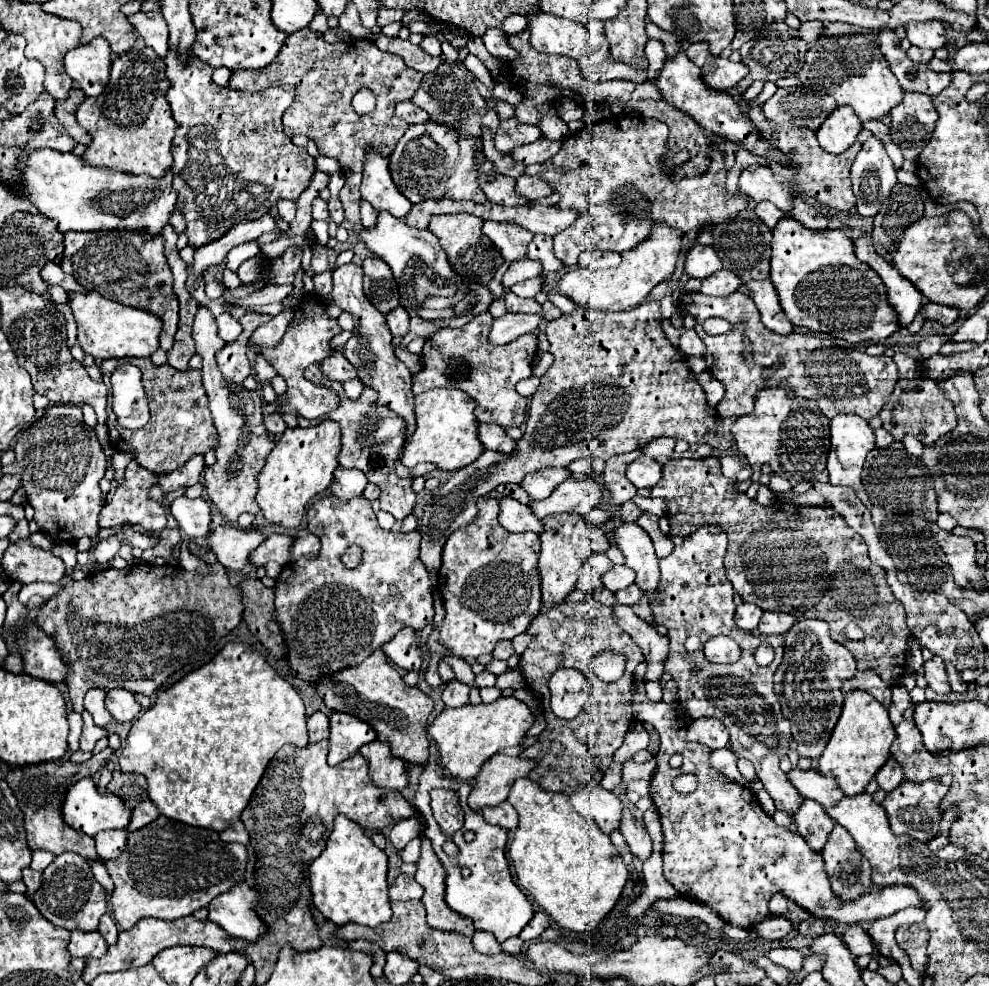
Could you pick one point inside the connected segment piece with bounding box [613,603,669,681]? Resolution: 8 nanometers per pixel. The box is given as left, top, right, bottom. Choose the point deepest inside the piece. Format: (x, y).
(654, 647)

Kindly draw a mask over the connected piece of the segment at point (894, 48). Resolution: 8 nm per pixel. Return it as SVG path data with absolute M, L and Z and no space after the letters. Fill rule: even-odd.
M879 29L877 31L879 47L885 59L891 65L891 71L899 79L899 85L905 91L917 91L925 95L939 95L947 85L951 85L951 73L935 73L929 71L927 65L913 63L907 53L899 47L899 39L891 29Z

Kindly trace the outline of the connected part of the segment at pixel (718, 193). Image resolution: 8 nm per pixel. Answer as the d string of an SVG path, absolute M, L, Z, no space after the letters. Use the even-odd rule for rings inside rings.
M629 115L629 117L613 117L607 121L599 121L589 125L587 129L567 135L563 139L563 149L559 153L543 163L543 171L539 171L539 177L553 187L555 193L561 195L561 201L555 205L557 209L575 209L579 215L573 225L569 225L563 233L555 235L555 257L563 261L565 267L571 267L577 263L579 255L589 249L601 249L601 251L629 251L641 241L645 241L651 235L651 229L655 223L665 223L683 235L691 231L701 231L707 227L713 227L725 219L735 217L739 211L747 205L747 195L739 197L727 197L725 195L725 165L723 165L723 153L715 141L709 143L709 169L701 173L699 177L683 179L679 183L671 183L663 169L659 167L659 157L667 149L667 135L669 127L661 121L643 117L643 115Z

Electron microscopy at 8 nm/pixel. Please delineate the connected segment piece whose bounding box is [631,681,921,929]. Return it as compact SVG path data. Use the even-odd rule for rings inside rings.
M643 681L633 683L631 705L633 705L635 717L645 719L645 723L653 725L661 735L661 745L659 745L659 753L657 753L659 767L651 779L651 799L659 811L661 825L663 825L663 871L665 871L667 881L683 897L701 901L701 903L709 905L725 923L731 923L737 927L747 927L747 929L753 923L757 923L769 915L767 903L773 893L783 893L783 895L791 897L797 905L801 905L815 917L829 917L829 919L835 919L845 925L859 923L859 921L875 921L879 917L887 917L889 913L895 913L909 905L921 903L917 893L913 889L909 889L907 885L875 889L875 891L859 897L859 901L839 901L839 897L835 897L835 893L831 891L821 853L815 853L807 845L807 841L803 841L803 837L799 837L799 833L791 833L789 829L779 827L761 809L759 801L755 799L755 795L749 789L745 789L739 783L729 781L717 769L711 767L707 763L707 755L711 749L707 749L705 745L699 745L699 743L689 743L685 739L685 723L679 721L677 717L673 717L673 711L675 711L673 705L669 705L665 701L659 701L659 703L649 701L645 695ZM675 753L679 753L683 757L683 763L679 769L673 769L669 765L670 757ZM686 773L695 773L697 781L699 781L699 787L687 795L679 793L673 787L673 779Z

